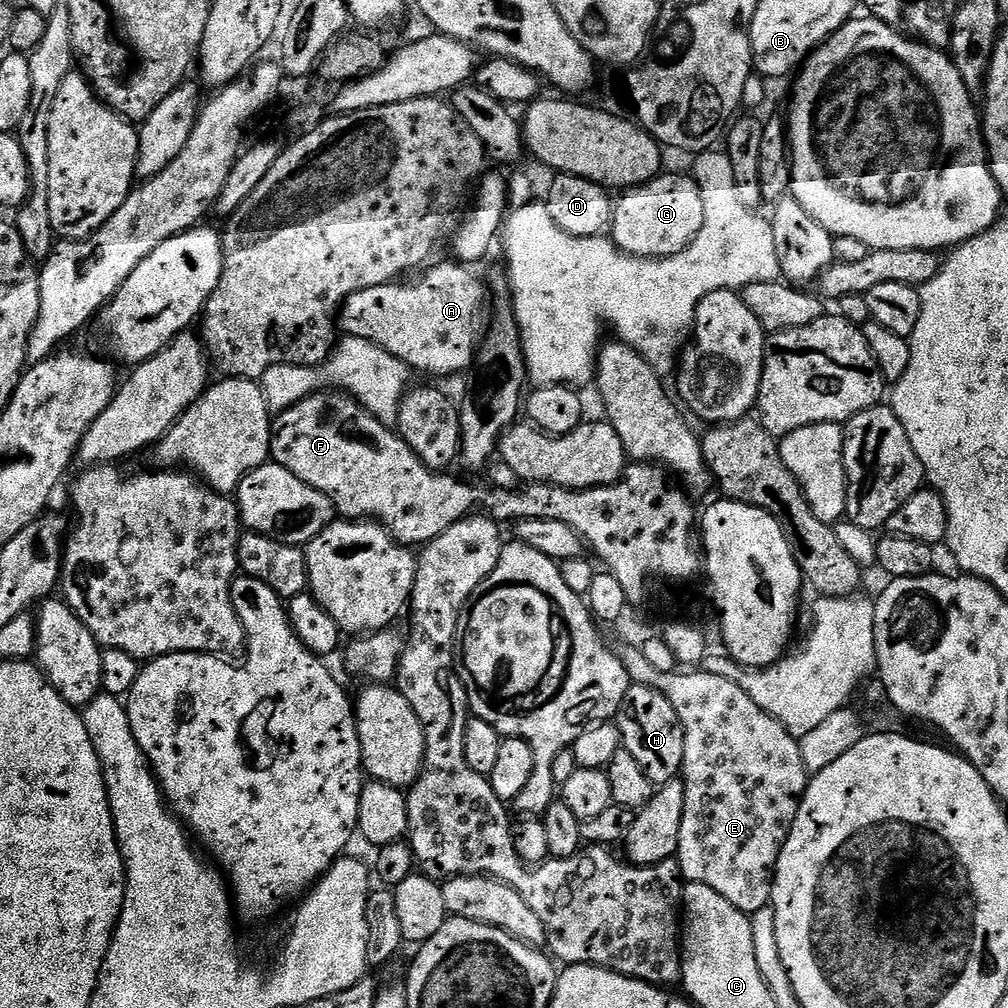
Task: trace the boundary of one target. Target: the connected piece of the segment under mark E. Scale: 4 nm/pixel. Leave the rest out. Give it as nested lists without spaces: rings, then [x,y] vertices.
[[[632,644],[626,645],[624,649],[619,649],[618,655],[620,661],[626,666],[629,681],[642,686],[650,686],[654,690],[666,694],[666,698],[670,698],[670,706],[674,706],[674,710],[682,722],[682,730],[686,738],[682,769],[682,779],[686,790],[686,810],[682,810],[682,830],[678,833],[678,850],[674,858],[680,864],[685,881],[689,884],[710,886],[710,890],[718,890],[718,894],[722,894],[722,898],[726,898],[726,902],[730,902],[730,906],[738,906],[738,910],[749,914],[769,907],[772,903],[772,887],[776,877],[778,858],[782,854],[782,846],[786,846],[786,838],[794,826],[794,818],[798,814],[804,791],[808,789],[810,779],[809,770],[803,762],[800,740],[788,733],[782,726],[782,722],[770,718],[770,714],[766,714],[766,710],[762,710],[762,706],[758,706],[758,702],[754,702],[754,698],[750,698],[750,694],[746,694],[746,690],[742,690],[742,686],[730,682],[730,678],[722,678],[718,674],[710,674],[703,670],[660,672],[655,666],[650,666],[643,647],[637,645],[636,648]]]

